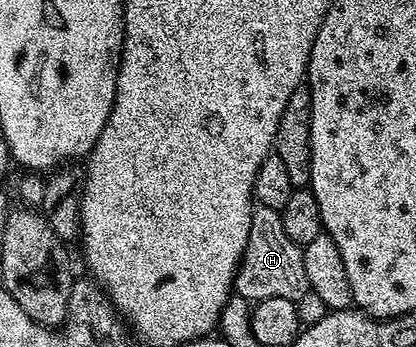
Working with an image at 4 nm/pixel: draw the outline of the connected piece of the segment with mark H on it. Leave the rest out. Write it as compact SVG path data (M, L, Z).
M262 206L254 209L248 245L245 247L245 255L235 277L234 287L235 294L250 300L250 303L266 298L288 299L297 303L309 292L310 284L304 270L302 248L288 237L279 210Z

